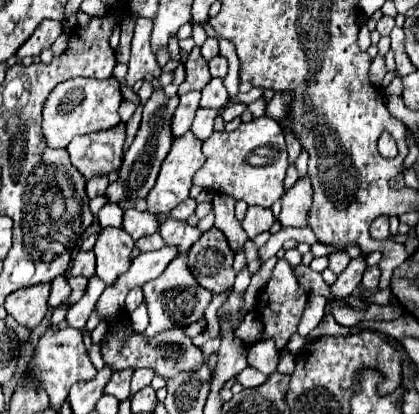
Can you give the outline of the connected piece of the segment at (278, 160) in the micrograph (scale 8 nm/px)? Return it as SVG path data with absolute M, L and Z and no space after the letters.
M269 116L241 122L233 132L213 132L203 142L203 154L207 160L193 178L193 184L199 188L231 194L237 200L245 200L249 206L257 204L263 208L271 208L271 204L285 192L283 180L289 164L285 134L281 124Z

